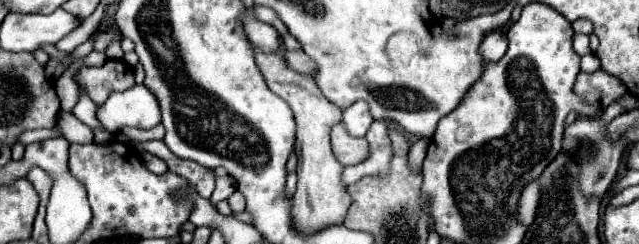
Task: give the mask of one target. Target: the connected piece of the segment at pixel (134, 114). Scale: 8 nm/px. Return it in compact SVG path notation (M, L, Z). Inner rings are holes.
M134 85L122 93L112 93L104 105L98 107L96 119L102 123L102 127L108 133L120 133L124 127L138 127L138 129L152 129L154 125L160 123L160 107L156 97L144 87L144 85Z

